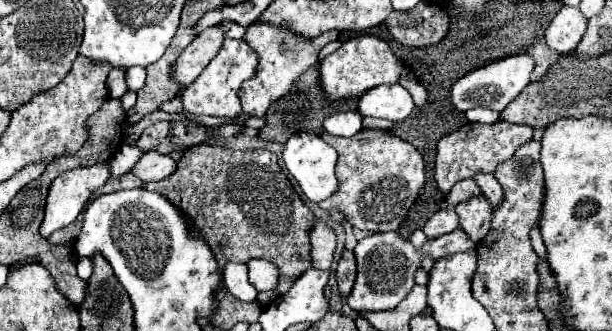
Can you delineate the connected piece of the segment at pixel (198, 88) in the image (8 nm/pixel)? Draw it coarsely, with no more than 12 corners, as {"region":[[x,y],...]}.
{"region":[[225,39],[217,57],[181,93],[187,117],[241,125],[239,89],[257,53]]}

